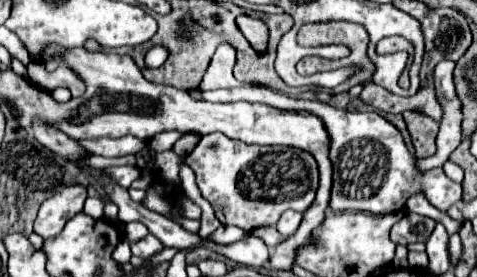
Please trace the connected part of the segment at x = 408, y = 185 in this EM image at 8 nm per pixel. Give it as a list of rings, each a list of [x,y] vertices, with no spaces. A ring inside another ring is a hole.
[[[237,86],[229,90],[215,90],[215,92],[201,92],[203,100],[211,102],[237,102],[237,100],[249,100],[273,106],[277,110],[297,110],[297,112],[309,112],[325,124],[325,130],[329,134],[329,160],[333,164],[333,186],[331,186],[331,200],[329,208],[335,212],[343,210],[359,210],[359,212],[371,212],[371,214],[389,214],[405,210],[407,200],[413,194],[423,192],[425,198],[437,208],[437,210],[449,210],[457,200],[461,200],[461,184],[455,184],[449,180],[443,172],[443,168],[433,168],[427,172],[421,172],[417,166],[417,158],[407,150],[403,136],[399,130],[389,124],[383,116],[375,112],[349,112],[349,110],[337,110],[329,106],[327,102],[319,100],[301,100],[293,96],[285,96],[281,92],[275,92],[273,88],[265,86]]]

